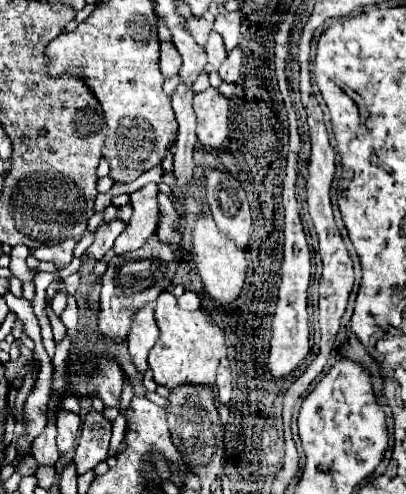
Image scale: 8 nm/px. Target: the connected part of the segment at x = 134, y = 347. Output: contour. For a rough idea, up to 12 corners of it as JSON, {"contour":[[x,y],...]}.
{"contour":[[150,305],[134,315],[128,351],[136,371],[148,369],[148,351],[158,339]]}

